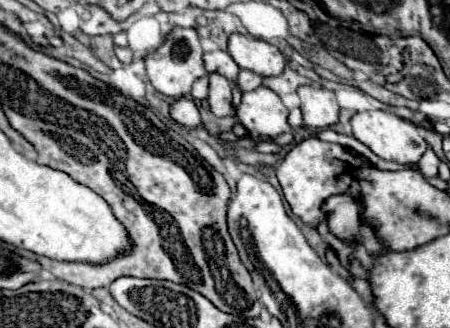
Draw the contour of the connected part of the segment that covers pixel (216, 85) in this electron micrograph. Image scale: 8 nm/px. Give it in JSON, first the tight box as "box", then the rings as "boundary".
{"box":[209,74,231,116],"boundary":[[[209,74],[209,106],[215,116],[231,116],[231,82],[219,74]]]}

